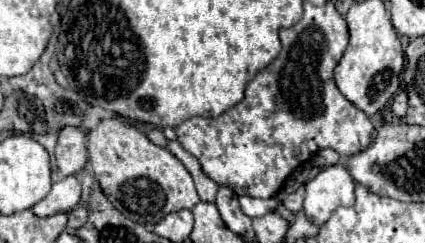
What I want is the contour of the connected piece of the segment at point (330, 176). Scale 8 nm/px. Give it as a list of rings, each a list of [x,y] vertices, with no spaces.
[[[334,164],[324,168],[314,180],[310,180],[304,196],[304,212],[310,222],[324,224],[332,216],[332,212],[340,206],[354,204],[354,178],[348,174],[346,166]]]

